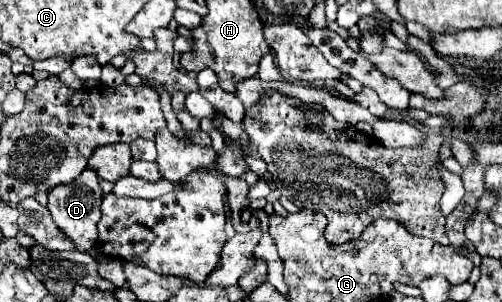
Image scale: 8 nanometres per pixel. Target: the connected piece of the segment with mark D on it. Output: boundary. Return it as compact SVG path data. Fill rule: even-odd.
M85 168L71 184L65 186L55 186L49 190L49 212L57 224L57 228L69 236L79 252L85 252L97 244L97 222L101 218L101 200L103 200L103 190L99 188L99 176L93 168Z

